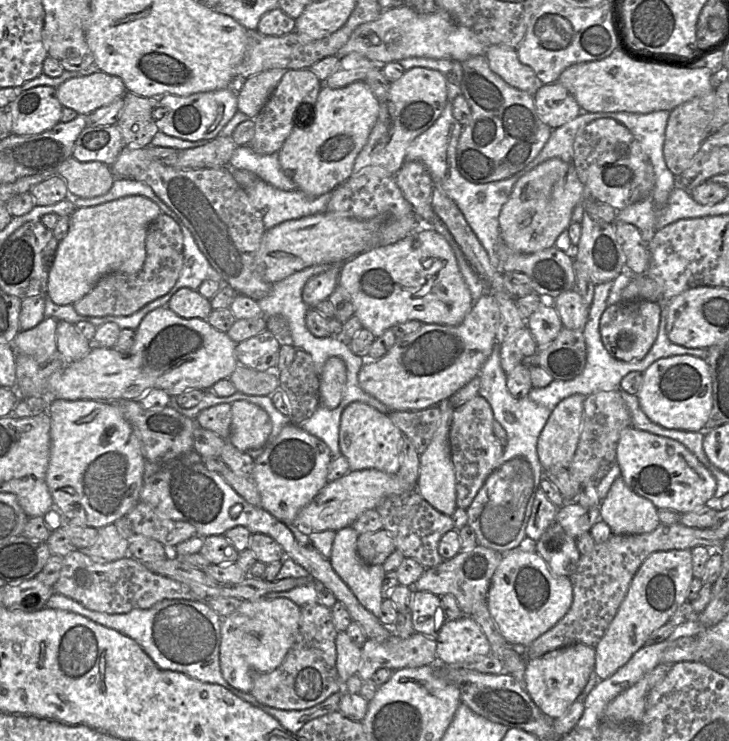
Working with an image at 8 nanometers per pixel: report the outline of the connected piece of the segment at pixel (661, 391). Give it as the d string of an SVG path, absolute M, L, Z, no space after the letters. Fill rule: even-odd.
M689 354L664 357L642 374L642 386L636 396L652 422L669 429L704 432L712 409L712 380L705 360Z

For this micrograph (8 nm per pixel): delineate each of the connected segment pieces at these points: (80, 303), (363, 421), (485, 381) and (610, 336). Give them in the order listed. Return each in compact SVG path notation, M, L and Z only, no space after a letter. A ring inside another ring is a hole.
M162 212L148 226L145 248L145 261L138 273L115 272L104 275L88 294L73 303L75 311L82 316L129 316L166 295L175 285L183 266L183 235L180 227Z
M352 402L342 413L339 446L342 455L348 459L351 471L377 469L389 474L398 474L404 437L403 432L387 414L367 403Z
M497 343L494 346L490 357L481 368L479 375L448 398L448 402L452 407L457 408L479 394L489 402L495 420L507 432L507 444L504 446L503 454L498 464L486 478L483 486L467 509L467 525L474 530L478 545L488 547L500 553L507 553L516 549L526 537L526 525L531 515L534 497L541 479L545 477L545 472L537 453L537 442L552 410L532 401L528 398L528 395L520 399L511 395L507 388L508 374L505 373L501 366L500 345Z
M635 300L607 306L600 319L602 343L611 356L625 362L645 357L659 334L661 308L656 302Z

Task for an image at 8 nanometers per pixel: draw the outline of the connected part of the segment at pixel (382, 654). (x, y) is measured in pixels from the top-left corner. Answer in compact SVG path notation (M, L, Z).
M419 633L408 638L392 634L384 642L369 639L361 650L361 661L356 675L362 681L372 680L373 675L381 668L396 671L438 663L436 638Z

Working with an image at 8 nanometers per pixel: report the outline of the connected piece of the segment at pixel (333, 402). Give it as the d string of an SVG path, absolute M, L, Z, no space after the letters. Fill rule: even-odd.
M338 356L328 358L320 376L320 405L336 408L343 398L346 382L347 367L344 360Z

